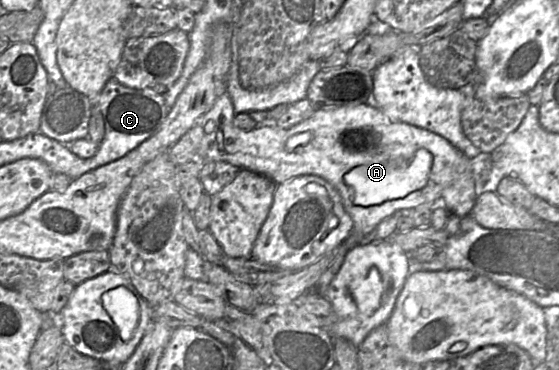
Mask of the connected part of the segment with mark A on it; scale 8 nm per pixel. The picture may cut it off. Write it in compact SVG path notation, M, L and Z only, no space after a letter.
M227 92L223 93L217 98L213 107L199 117L192 127L194 133L199 136L199 164L204 164L210 161L225 161L241 169L248 169L250 171L256 172L271 179L276 184L281 184L287 182L295 177L302 175L317 175L327 182L329 182L340 194L344 209L350 215L353 220L353 230L348 238L338 245L337 256L326 269L326 271L319 278L314 291L320 294L324 294L327 287L339 271L340 267L344 262L344 258L348 251L353 247L358 245L361 238L368 234L372 229L374 229L381 221L392 216L393 214L400 211L412 211L420 206L434 207L441 202L442 191L451 185L455 180L459 179L461 176L472 176L472 165L471 160L467 158L463 153L456 149L449 141L445 138L430 132L428 130L391 120L387 115L385 115L381 110L373 106L372 104L360 104L355 106L345 106L333 109L319 109L315 110L311 117L308 119L292 126L289 129L281 129L275 125L268 125L265 127L256 127L251 131L241 130L233 125L233 118L235 116L234 107L231 98Z

